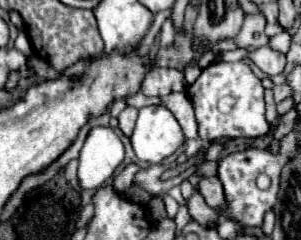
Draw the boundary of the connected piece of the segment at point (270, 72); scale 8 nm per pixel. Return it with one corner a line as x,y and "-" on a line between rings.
261,46
255,52
249,54
249,58
267,74
267,76
275,76
281,74
285,70
285,54
279,54
275,50
271,50
269,46

